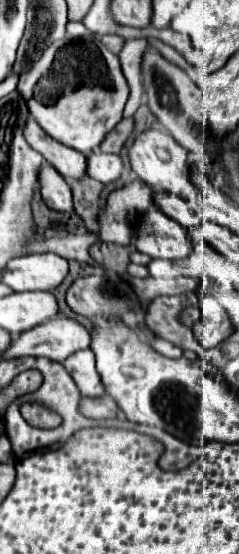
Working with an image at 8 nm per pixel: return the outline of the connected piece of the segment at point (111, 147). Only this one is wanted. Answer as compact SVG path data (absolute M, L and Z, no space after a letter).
M133 118L121 120L119 126L115 126L113 132L109 132L105 136L105 142L101 142L101 146L95 152L113 152L113 154L119 154L119 150L123 148L123 144L127 142L127 138L131 134L131 128L133 128Z

